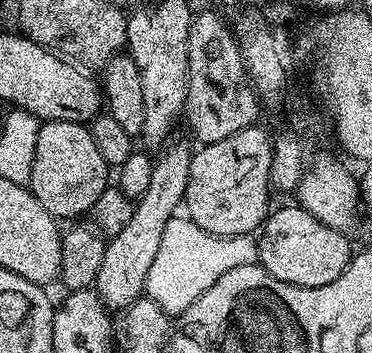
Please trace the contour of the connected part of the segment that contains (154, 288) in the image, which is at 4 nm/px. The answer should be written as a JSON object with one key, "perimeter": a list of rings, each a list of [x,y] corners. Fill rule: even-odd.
{"perimeter":[[[174,215],[164,228],[159,251],[147,272],[144,296],[151,298],[166,315],[179,315],[187,311],[207,287],[215,287],[216,281],[227,275],[227,271],[255,264],[258,264],[256,236],[244,233],[220,237],[203,231],[203,227],[190,221],[188,216]]]}

